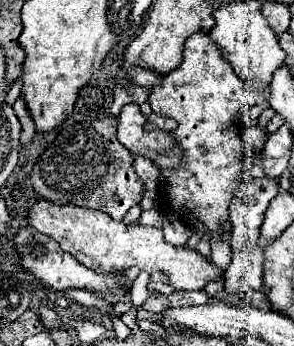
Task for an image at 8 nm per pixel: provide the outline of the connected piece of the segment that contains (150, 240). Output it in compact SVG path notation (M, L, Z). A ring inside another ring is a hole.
M37 199L27 209L27 223L55 239L63 251L71 253L79 263L97 273L127 271L129 267L139 267L147 273L163 271L169 277L169 285L177 291L203 289L209 281L221 279L221 271L213 263L209 263L199 251L165 243L161 229L141 223L127 225L125 221L111 219L105 211L99 209L75 207L73 203L59 205L47 199Z

